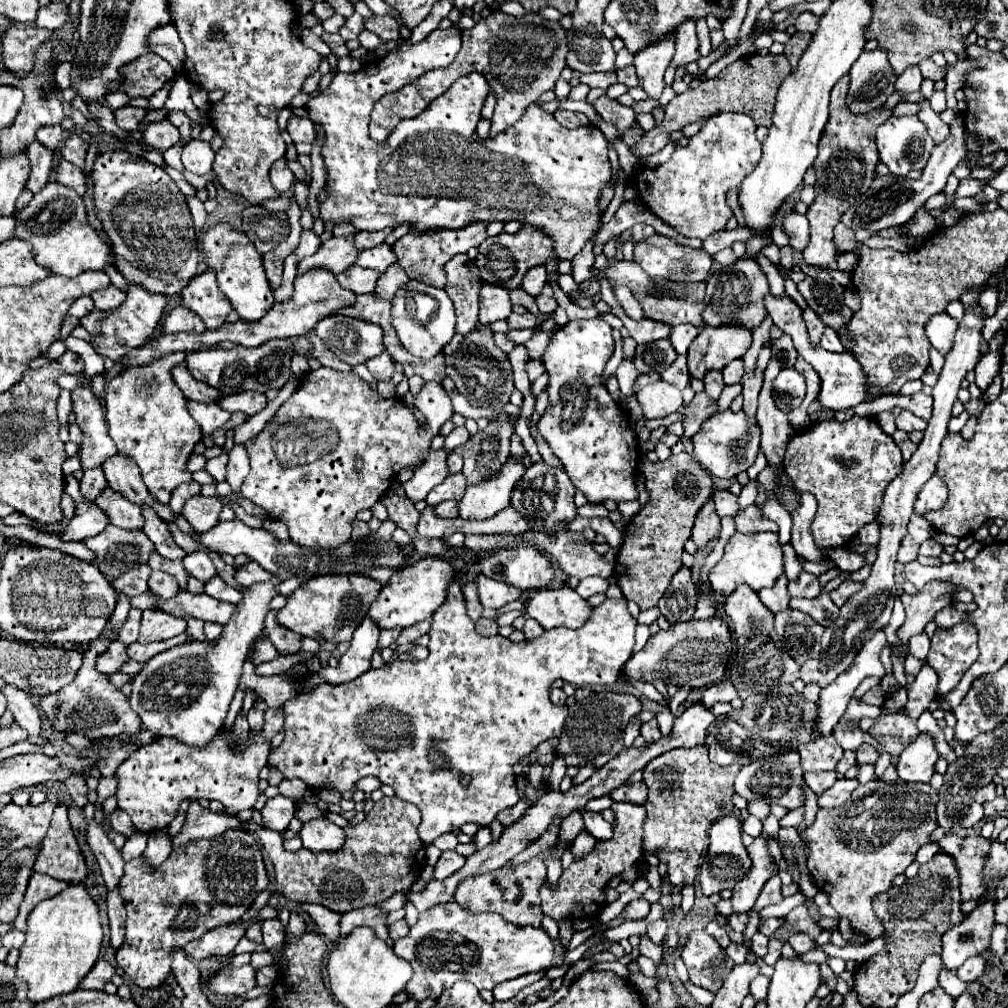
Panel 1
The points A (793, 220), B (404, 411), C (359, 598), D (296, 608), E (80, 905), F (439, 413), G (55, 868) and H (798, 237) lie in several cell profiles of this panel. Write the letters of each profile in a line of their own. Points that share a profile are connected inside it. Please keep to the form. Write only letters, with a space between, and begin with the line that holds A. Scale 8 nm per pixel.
A H
B F
C D
E
G

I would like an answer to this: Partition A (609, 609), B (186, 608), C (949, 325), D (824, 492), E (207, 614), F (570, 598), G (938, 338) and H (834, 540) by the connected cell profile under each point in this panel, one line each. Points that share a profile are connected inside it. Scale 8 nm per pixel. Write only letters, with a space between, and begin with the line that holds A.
A
B E
C G
D H
F

